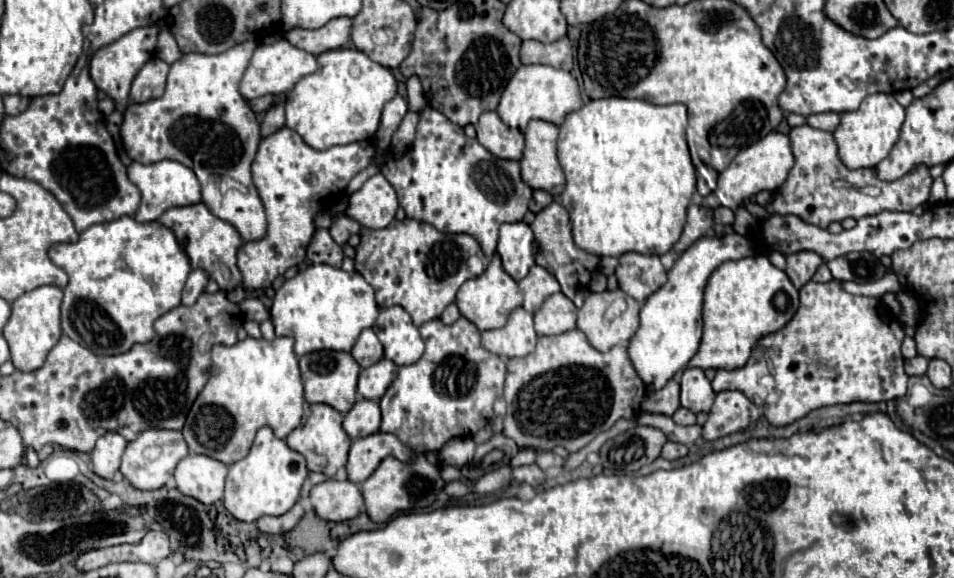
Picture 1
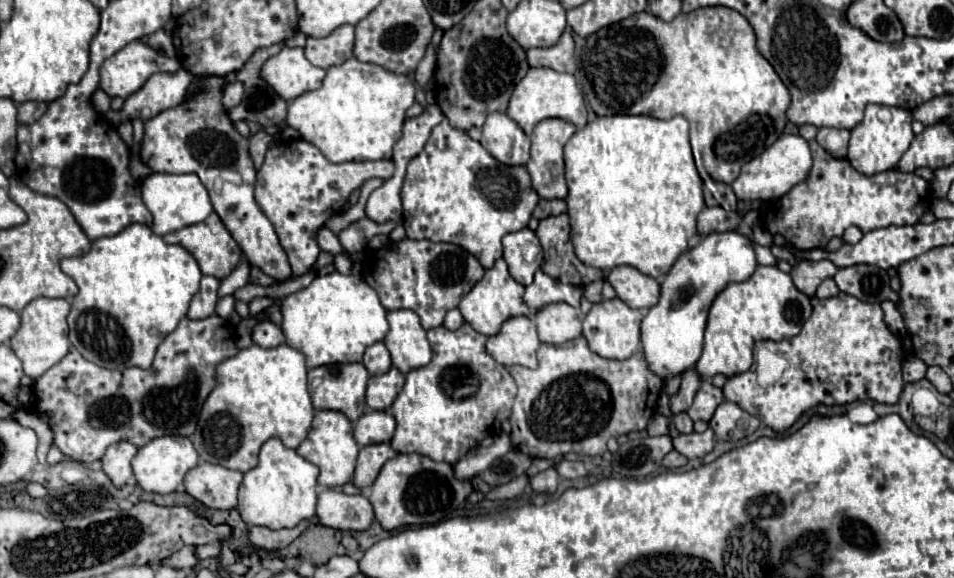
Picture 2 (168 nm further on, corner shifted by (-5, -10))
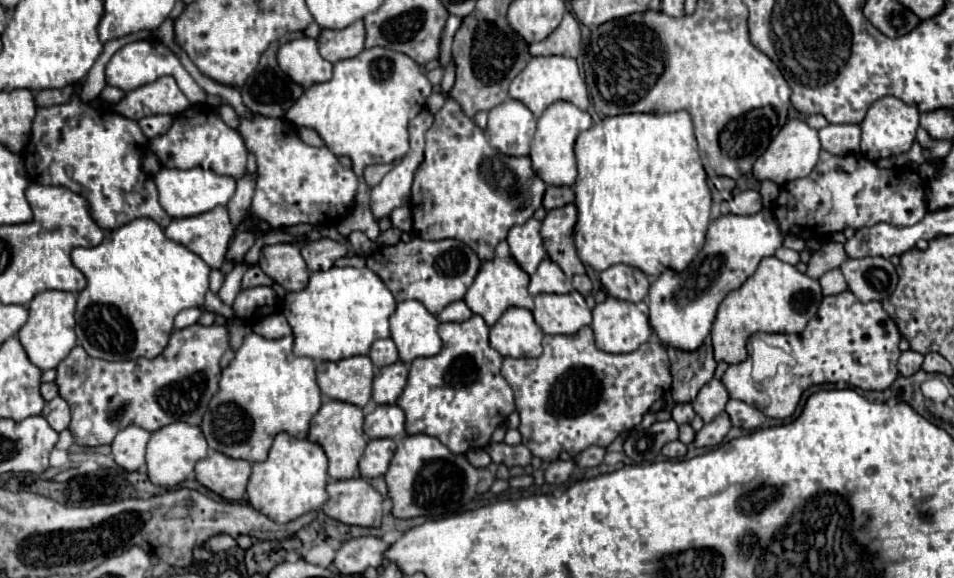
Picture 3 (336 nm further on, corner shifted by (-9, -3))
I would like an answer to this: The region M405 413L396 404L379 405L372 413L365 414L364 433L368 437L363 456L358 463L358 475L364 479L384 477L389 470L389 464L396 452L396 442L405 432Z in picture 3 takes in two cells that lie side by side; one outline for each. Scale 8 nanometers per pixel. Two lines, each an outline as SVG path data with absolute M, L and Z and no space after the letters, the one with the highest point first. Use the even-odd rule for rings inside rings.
M396 404L379 405L372 413L365 414L364 433L368 440L374 438L394 438L399 439L405 432L405 413Z
M374 438L368 440L361 460L358 463L358 475L364 479L384 477L396 452L397 439Z

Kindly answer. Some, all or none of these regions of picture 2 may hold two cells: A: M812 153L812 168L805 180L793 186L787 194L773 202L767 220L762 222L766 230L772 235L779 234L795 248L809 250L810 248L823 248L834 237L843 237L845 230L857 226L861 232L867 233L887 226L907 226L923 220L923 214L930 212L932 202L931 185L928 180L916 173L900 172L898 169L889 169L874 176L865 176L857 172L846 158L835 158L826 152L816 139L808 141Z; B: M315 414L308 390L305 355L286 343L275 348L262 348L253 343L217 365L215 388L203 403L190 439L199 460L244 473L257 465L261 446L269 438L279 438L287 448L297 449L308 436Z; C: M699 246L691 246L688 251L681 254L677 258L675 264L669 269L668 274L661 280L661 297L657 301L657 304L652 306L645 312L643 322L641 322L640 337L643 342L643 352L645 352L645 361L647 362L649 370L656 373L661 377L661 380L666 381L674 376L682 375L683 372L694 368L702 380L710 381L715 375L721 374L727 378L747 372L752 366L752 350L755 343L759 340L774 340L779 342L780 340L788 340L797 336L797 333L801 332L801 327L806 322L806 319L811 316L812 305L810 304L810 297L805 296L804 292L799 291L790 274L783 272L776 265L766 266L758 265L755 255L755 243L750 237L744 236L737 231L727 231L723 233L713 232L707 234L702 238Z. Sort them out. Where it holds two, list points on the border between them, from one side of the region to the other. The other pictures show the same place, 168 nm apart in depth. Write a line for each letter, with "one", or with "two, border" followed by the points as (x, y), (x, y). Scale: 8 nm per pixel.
A: one
B: one
C: two, border (758, 265), (748, 278), (731, 281), (712, 300), (703, 332), (702, 349), (694, 367)

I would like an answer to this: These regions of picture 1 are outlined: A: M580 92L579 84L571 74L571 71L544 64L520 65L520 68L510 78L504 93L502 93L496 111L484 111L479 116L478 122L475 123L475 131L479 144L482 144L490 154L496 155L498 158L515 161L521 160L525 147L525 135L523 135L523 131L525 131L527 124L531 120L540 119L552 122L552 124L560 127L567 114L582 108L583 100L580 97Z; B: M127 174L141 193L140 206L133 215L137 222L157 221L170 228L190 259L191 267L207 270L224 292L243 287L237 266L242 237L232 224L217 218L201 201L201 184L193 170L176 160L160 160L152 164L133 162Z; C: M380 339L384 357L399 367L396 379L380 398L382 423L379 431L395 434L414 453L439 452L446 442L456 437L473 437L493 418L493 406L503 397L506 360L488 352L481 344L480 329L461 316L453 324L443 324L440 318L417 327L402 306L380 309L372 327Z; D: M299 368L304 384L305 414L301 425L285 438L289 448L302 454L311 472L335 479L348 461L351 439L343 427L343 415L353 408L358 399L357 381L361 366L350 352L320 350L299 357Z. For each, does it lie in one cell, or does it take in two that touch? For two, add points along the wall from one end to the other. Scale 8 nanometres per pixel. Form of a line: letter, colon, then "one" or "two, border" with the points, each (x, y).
A: two, border (494, 111), (506, 124), (522, 131)
B: two, border (201, 201), (190, 205), (169, 207), (157, 218), (157, 221)
C: two, border (418, 327), (419, 335), (424, 343), (424, 351), (415, 362), (399, 367)
D: two, border (306, 404), (308, 402), (327, 403), (342, 415)

